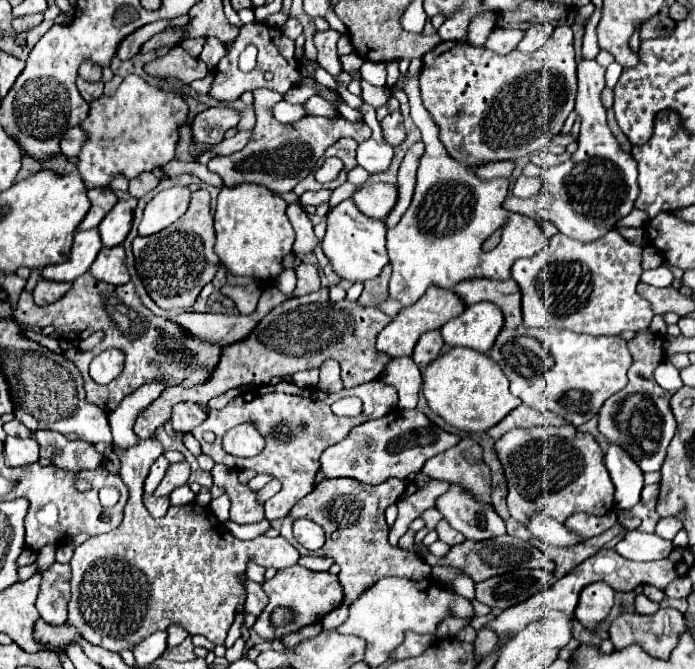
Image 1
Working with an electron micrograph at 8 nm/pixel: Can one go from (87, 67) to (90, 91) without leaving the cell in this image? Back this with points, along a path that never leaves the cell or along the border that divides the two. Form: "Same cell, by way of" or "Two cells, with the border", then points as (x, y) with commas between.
Two cells, with the border (78, 77), (84, 78), (89, 82), (101, 81)

